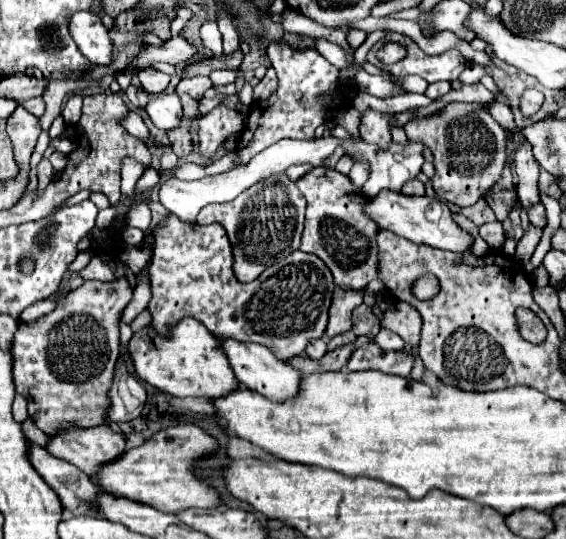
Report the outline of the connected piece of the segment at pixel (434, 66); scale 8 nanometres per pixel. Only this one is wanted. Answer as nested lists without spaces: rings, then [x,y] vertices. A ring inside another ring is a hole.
[[[388,31],[386,39],[378,41],[368,51],[366,61],[388,71],[388,73],[392,73],[396,77],[420,75],[428,83],[454,81],[466,69],[466,59],[460,55],[460,51],[452,49],[452,51],[446,51],[446,53],[440,53],[440,55],[426,55],[422,49],[418,49],[418,45],[410,37],[400,35],[400,33],[392,33],[392,31]],[[386,41],[402,41],[402,45],[406,45],[406,49],[408,49],[406,61],[399,61],[390,65],[380,62],[376,57],[376,53]]]

